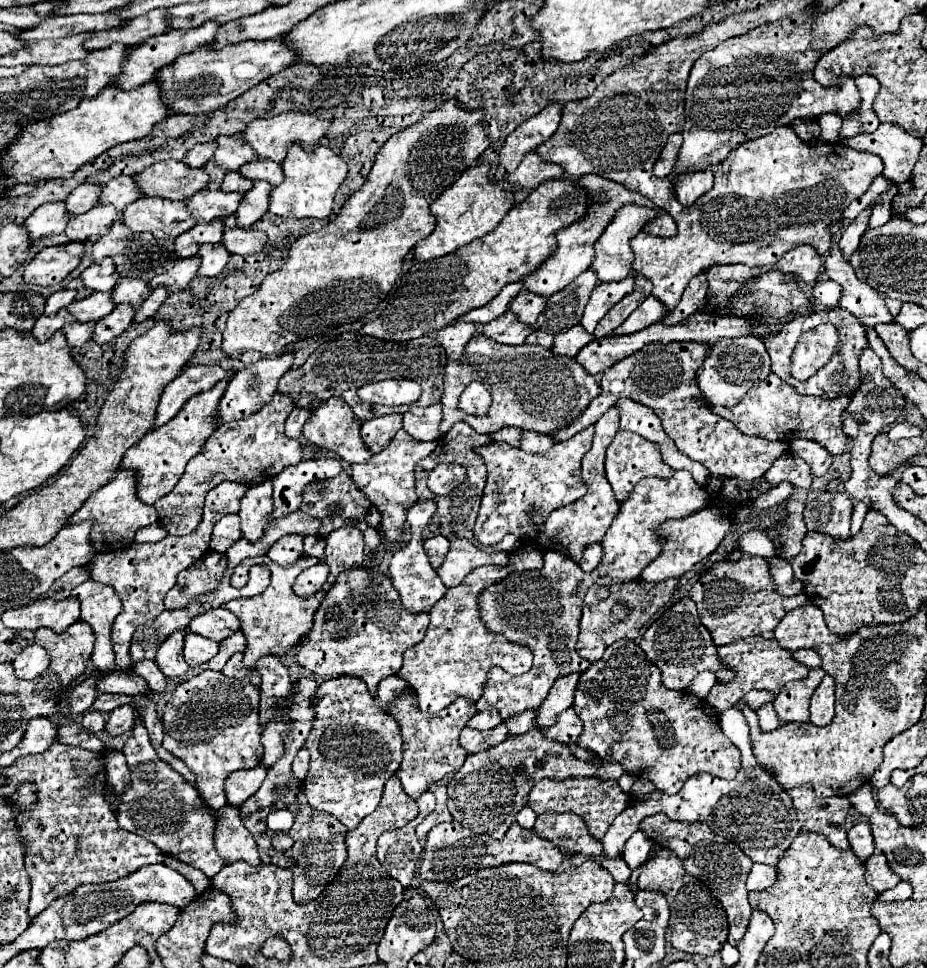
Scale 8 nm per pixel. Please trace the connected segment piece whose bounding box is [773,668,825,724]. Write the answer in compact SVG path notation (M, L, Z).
M813 668L805 680L791 682L781 688L777 698L773 700L773 706L779 712L779 720L783 720L781 724L793 720L809 722L809 698L813 696L823 676L825 676L823 668Z

